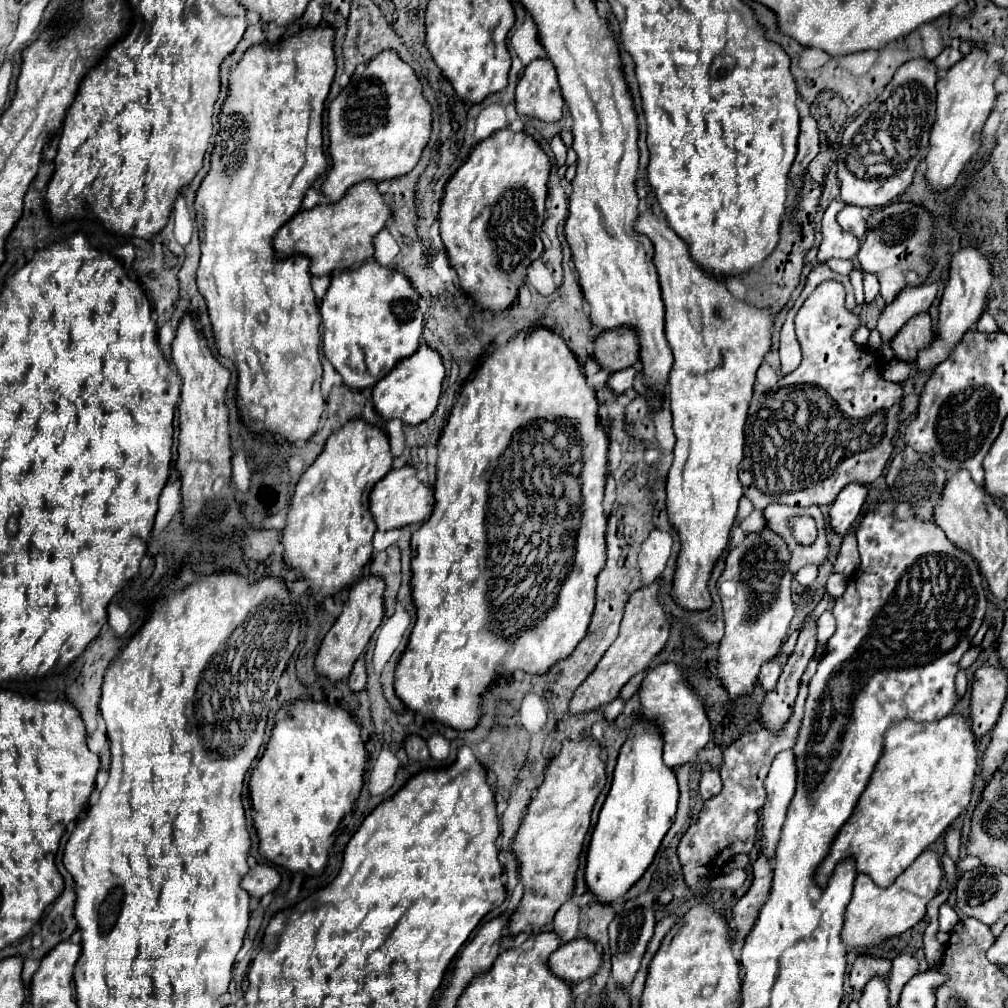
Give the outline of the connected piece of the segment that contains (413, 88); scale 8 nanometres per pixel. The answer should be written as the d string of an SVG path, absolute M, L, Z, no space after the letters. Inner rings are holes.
M380 52L358 70L358 76L350 80L328 108L332 170L322 184L322 192L330 202L338 202L358 182L384 182L404 176L418 164L430 134L432 106L422 94L418 74L398 52Z

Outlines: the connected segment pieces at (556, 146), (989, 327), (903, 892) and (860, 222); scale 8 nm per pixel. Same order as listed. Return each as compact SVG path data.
M554 136L554 138L550 140L550 148L552 148L554 156L556 156L556 164L562 166L562 164L566 162L566 146L564 146L562 138L560 138L560 136Z
M988 310L982 312L978 324L976 324L976 330L980 332L996 332L996 326L994 326L994 318L988 314Z
M924 850L888 888L880 888L866 874L858 874L842 930L842 940L846 942L848 950L864 952L870 946L898 936L918 924L926 916L926 904L938 894L942 878L944 872L940 866L940 854L936 850Z
M846 206L840 214L838 214L838 224L854 234L858 240L864 240L866 236L866 212L860 206Z

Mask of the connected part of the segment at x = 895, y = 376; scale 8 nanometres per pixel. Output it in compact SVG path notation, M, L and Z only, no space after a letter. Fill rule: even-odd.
M892 360L886 370L884 370L884 378L892 380L892 382L904 382L912 372L916 372L916 364L904 364L898 360Z

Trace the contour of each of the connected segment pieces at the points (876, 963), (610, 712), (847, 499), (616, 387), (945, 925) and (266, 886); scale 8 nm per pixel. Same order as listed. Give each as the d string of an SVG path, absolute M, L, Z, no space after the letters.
M860 954L852 966L850 984L854 986L854 990L862 990L866 986L866 982L870 980L870 976L886 976L890 972L890 968L892 968L892 964L884 958Z
M618 696L618 698L616 698L616 700L612 700L610 704L606 704L602 712L604 712L604 716L606 716L608 720L614 720L614 718L624 710L624 704L626 704L626 702L624 702L624 698L622 698L622 696Z
M848 484L834 504L830 506L830 526L838 534L846 534L850 526L854 524L856 516L862 510L862 504L866 502L868 496L868 486L862 484Z
M626 368L626 370L618 370L610 376L608 380L608 386L616 392L616 394L622 394L626 390L630 390L634 386L634 378L636 378L636 370L634 368Z
M944 902L940 906L940 930L942 932L952 932L954 930L954 924L958 924L958 914Z
M258 864L254 866L242 880L242 888L254 896L254 898L262 898L264 894L272 892L276 886L280 884L280 874L276 872L274 866L268 864Z

